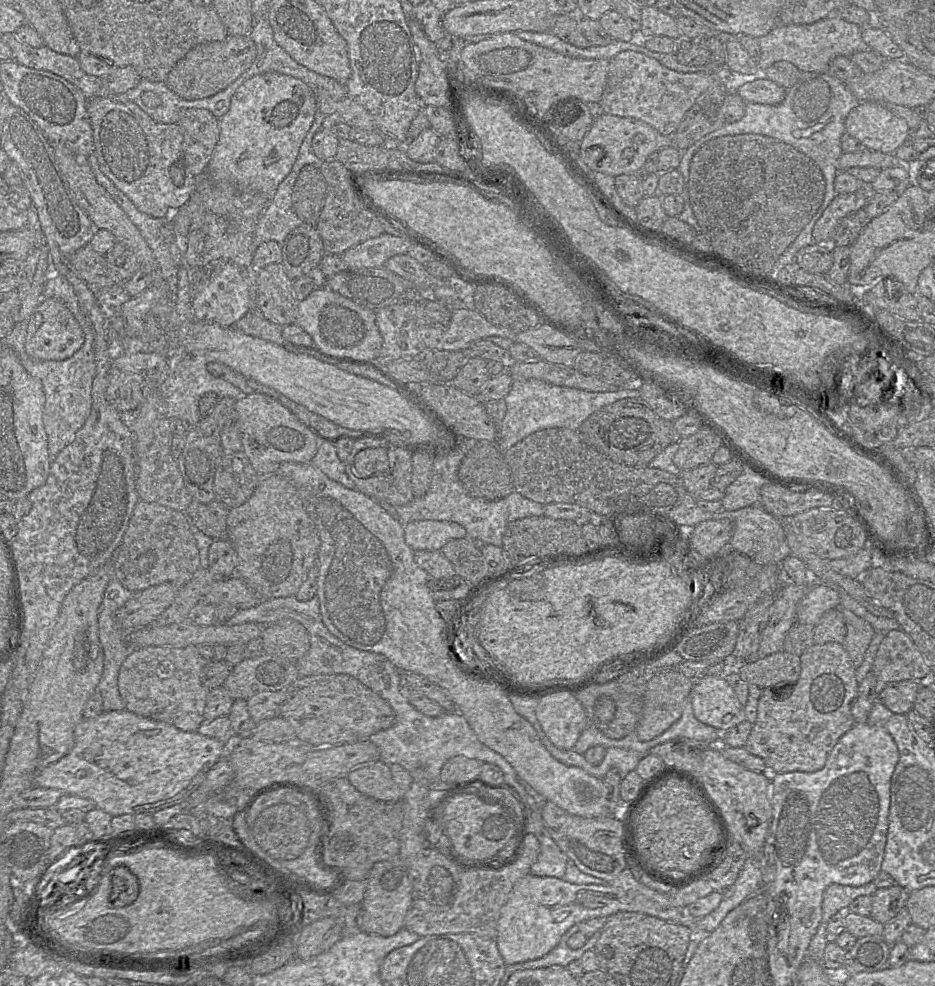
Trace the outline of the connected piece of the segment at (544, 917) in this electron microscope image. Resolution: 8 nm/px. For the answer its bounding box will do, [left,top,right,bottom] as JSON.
[496,874,710,965]

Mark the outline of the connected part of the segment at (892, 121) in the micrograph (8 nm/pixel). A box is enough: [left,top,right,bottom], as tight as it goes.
[845,101,910,154]

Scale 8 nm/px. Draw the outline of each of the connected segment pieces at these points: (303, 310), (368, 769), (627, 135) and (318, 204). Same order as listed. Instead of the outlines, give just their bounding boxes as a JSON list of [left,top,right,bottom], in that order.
[[295,286,382,362],[346,760,405,801],[580,114,672,177],[292,160,327,226]]

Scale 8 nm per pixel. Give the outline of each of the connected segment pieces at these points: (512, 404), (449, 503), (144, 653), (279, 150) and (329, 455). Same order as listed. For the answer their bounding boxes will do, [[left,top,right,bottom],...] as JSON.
[[495,379,639,453],[379,438,544,547],[118,645,210,732],[203,72,316,219],[311,441,356,489]]

